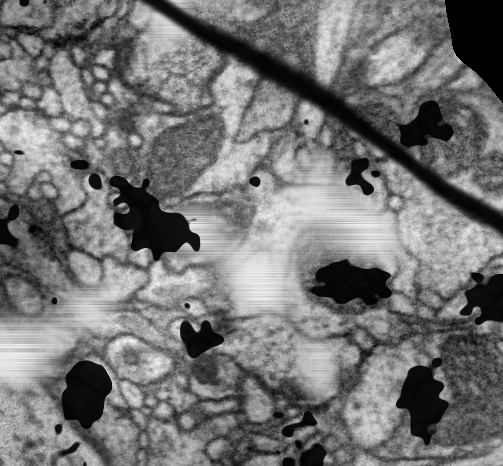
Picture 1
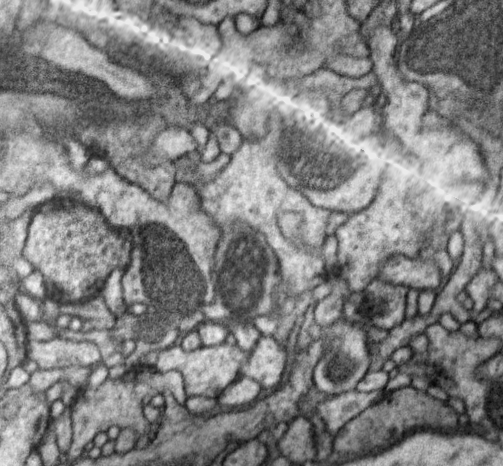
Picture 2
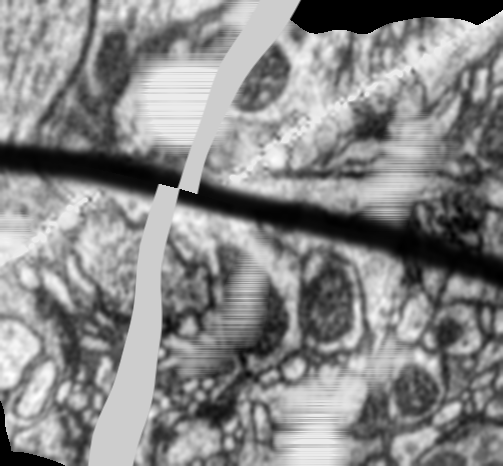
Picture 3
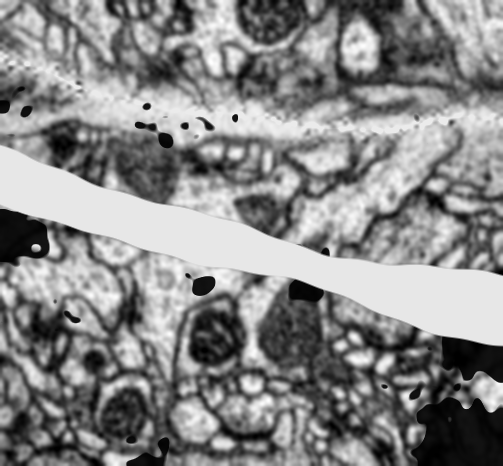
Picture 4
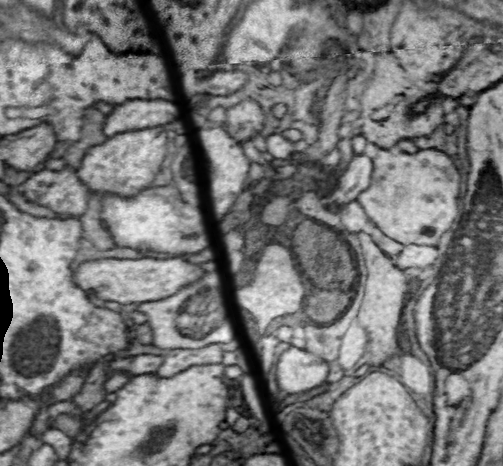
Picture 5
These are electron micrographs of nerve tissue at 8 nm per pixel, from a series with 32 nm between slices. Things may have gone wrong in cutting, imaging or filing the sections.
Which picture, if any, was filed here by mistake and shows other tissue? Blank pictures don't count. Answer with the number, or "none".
5

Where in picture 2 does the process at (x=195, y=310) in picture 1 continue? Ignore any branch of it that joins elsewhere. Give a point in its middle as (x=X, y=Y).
(x=295, y=308)

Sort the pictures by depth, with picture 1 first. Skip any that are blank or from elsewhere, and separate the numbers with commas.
1, 2, 3, 4

